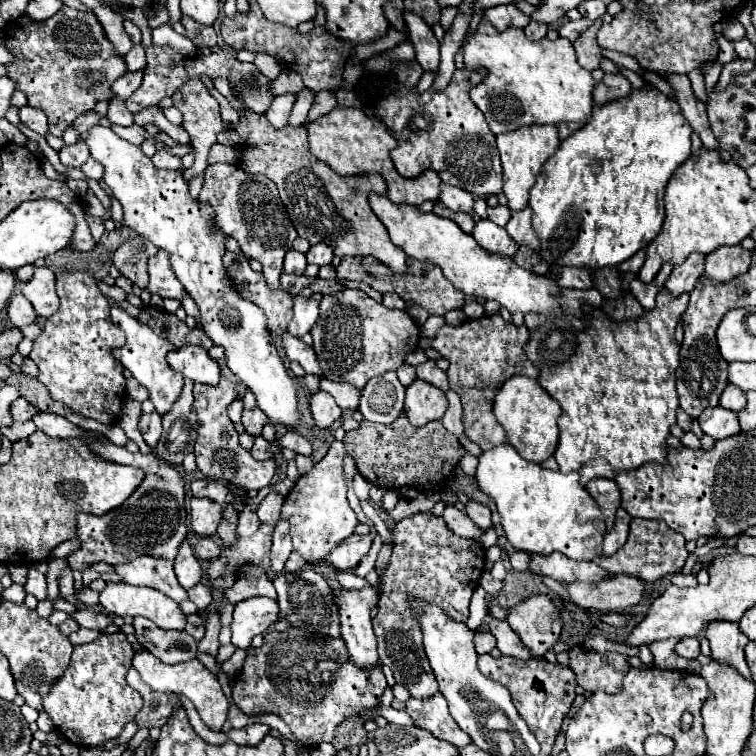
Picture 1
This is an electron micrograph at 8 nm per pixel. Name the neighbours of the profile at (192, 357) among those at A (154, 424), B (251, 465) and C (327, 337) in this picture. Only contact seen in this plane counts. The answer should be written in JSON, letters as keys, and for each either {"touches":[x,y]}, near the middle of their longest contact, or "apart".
{"A":"apart","B":{"touches":[209,384]},"C":"apart"}

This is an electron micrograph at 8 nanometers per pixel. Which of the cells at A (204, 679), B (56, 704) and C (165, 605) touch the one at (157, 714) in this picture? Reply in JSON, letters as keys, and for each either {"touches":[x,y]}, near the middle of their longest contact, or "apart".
{"A":{"touches":[149,685]},"B":{"touches":[137,692]},"C":"apart"}

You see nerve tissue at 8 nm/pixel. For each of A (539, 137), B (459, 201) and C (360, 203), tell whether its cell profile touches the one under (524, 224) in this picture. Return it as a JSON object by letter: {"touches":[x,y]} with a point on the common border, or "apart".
{"A":{"touches":[519,209]},"B":"apart","C":"apart"}

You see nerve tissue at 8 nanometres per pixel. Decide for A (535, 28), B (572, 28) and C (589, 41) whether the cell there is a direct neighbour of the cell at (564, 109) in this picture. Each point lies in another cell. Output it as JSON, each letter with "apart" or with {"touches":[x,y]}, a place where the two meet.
{"A":{"touches":[532,38]},"B":{"touches":[567,39]},"C":{"touches":[577,60]}}

